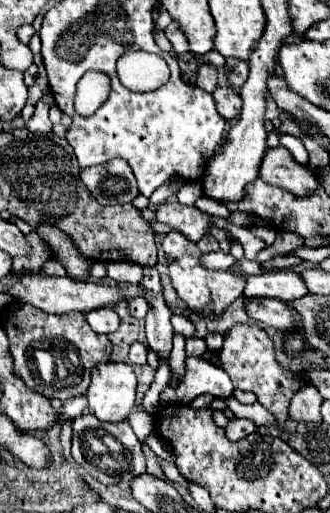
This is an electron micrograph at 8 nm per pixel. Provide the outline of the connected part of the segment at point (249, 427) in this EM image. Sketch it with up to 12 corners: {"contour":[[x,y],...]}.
{"contour":[[229,420],[225,434],[229,440],[241,440],[255,432],[253,420]]}

